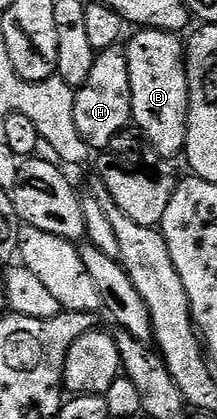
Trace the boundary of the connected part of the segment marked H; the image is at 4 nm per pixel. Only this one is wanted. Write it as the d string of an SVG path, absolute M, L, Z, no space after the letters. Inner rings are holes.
M118 46L96 54L93 69L85 85L75 91L73 105L73 121L77 125L77 133L92 149L107 149L123 130L131 118L131 94L129 93L129 71L126 54Z

